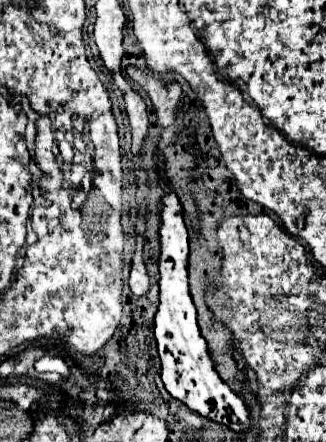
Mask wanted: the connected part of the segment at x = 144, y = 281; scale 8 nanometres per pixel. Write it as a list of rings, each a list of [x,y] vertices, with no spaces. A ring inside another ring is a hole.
[[[134,256],[132,260],[132,270],[130,270],[130,290],[136,294],[136,296],[144,296],[150,288],[150,276],[146,272],[146,266],[144,266],[144,260],[142,256]]]

